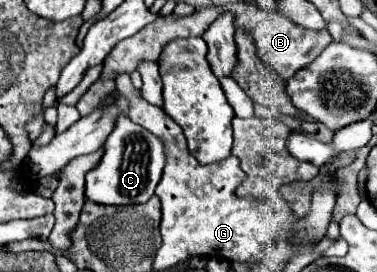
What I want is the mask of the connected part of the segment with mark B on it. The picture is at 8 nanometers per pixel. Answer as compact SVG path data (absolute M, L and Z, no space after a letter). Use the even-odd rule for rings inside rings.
M265 19L253 29L253 39L259 49L259 57L273 69L277 71L283 79L289 79L295 75L299 69L303 69L309 61L313 61L325 45L331 43L331 35L327 29L303 29L291 23L289 19Z

